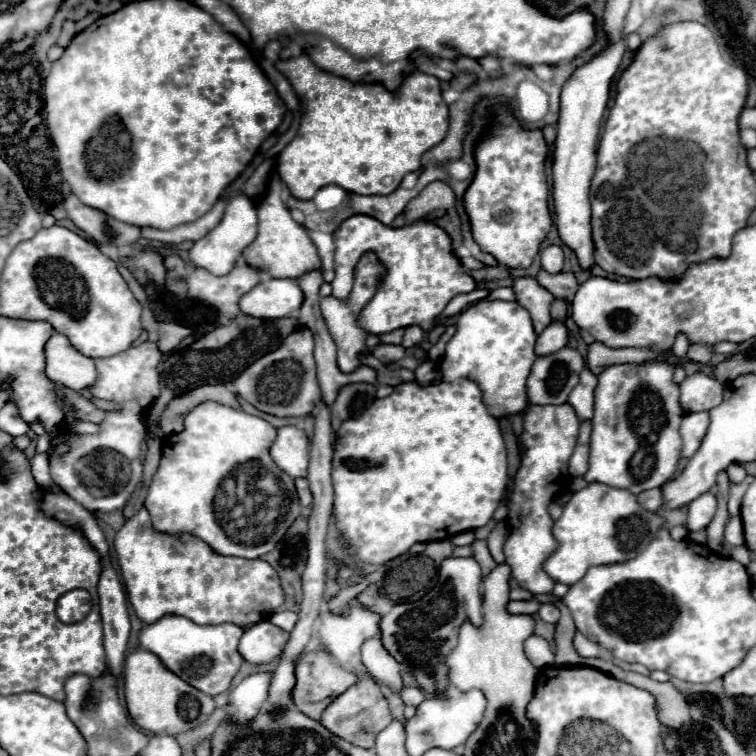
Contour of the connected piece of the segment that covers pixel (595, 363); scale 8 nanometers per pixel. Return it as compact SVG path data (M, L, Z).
M592 342L586 350L586 368L592 374L600 374L602 368L610 364L624 364L624 362L646 362L654 360L656 354L642 348L608 348L600 342Z

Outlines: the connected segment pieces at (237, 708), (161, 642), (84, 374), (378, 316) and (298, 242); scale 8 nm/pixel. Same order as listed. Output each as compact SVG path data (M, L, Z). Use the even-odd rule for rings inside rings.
M254 674L244 678L230 692L230 710L228 710L230 720L234 722L252 720L264 706L268 684L270 684L270 674Z
M164 614L152 624L142 624L142 628L138 630L138 642L140 648L156 654L160 662L184 682L202 690L208 696L216 696L230 688L234 674L244 662L236 650L242 634L244 628L232 622L200 626L178 614Z
M54 334L46 344L46 376L80 392L96 382L98 370L94 366L94 358L80 354L64 334Z
M356 214L342 222L342 226L334 232L334 242L336 278L332 280L332 296L336 298L346 298L350 294L354 266L366 250L374 250L388 268L380 290L358 316L358 324L370 334L380 336L406 326L420 326L422 330L430 330L434 326L434 320L442 314L454 296L472 292L476 288L476 282L466 274L454 256L448 234L430 222L420 220L412 226L390 228L380 224L376 218Z
M274 174L268 194L258 202L258 236L242 252L242 260L252 268L270 274L272 278L296 280L300 278L300 274L308 274L308 270L318 270L322 262L318 256L318 248L310 240L306 228L296 224L290 216L290 210L282 204L280 192L282 192L282 182Z

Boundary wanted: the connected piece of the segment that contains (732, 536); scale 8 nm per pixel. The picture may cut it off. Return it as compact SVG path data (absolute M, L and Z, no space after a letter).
M740 516L730 518L730 522L726 524L724 544L726 544L726 546L732 546L732 548L744 544L744 534L742 534L742 520L740 520Z

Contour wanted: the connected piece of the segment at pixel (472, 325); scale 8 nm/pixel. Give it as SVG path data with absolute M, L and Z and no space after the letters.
M480 300L460 312L454 338L446 344L446 354L442 358L440 370L444 380L470 378L484 394L484 402L496 418L510 416L528 408L526 398L526 378L536 360L534 342L536 332L528 310L518 302L504 300Z

